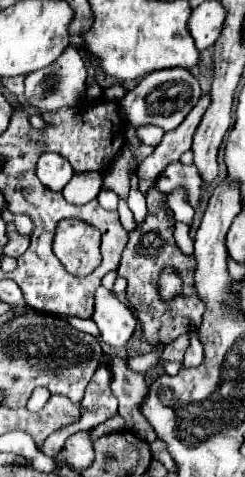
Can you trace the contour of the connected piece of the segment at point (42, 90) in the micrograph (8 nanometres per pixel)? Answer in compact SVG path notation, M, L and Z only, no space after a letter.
M66 46L62 56L58 60L54 60L54 64L26 76L26 80L24 80L24 84L26 84L26 90L24 90L26 102L30 106L38 108L40 112L56 112L64 106L80 104L80 102L86 100L86 88L88 88L86 78L88 78L88 70L84 66L84 60L82 60L78 48Z

